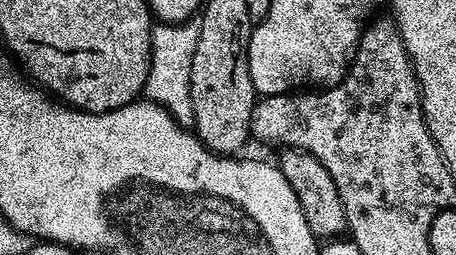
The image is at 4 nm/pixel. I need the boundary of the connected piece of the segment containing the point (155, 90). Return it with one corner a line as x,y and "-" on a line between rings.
194,21
182,24
155,24
151,28
151,67
143,85
146,101
155,102
175,117
177,124
194,127
193,104
189,92
189,72
193,68
193,52
197,52
198,25

